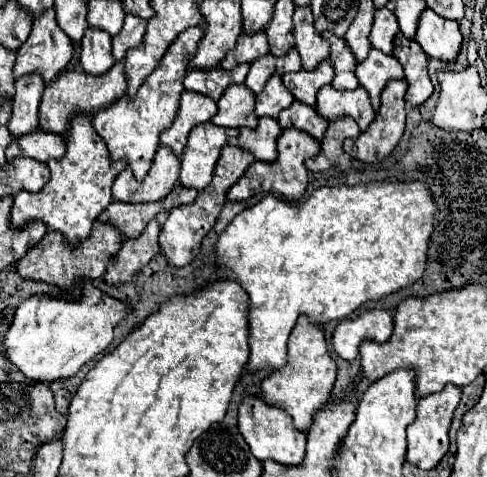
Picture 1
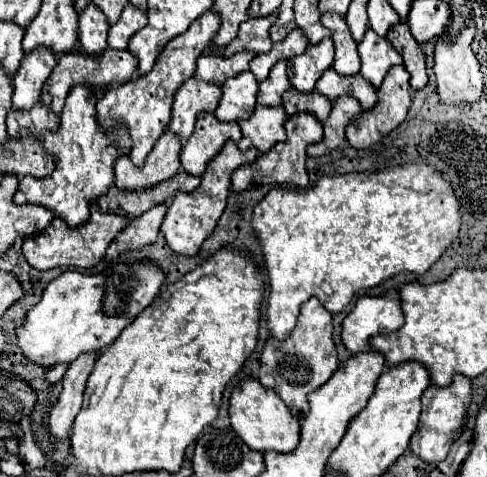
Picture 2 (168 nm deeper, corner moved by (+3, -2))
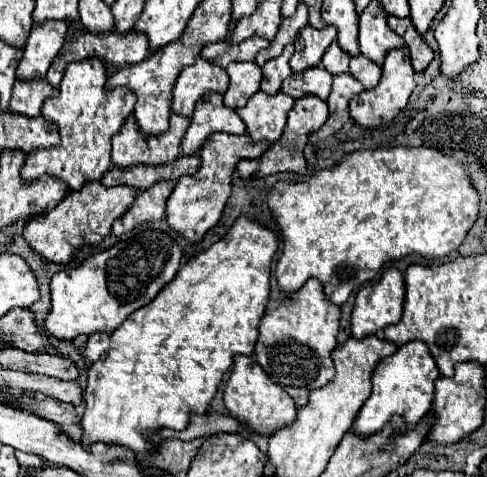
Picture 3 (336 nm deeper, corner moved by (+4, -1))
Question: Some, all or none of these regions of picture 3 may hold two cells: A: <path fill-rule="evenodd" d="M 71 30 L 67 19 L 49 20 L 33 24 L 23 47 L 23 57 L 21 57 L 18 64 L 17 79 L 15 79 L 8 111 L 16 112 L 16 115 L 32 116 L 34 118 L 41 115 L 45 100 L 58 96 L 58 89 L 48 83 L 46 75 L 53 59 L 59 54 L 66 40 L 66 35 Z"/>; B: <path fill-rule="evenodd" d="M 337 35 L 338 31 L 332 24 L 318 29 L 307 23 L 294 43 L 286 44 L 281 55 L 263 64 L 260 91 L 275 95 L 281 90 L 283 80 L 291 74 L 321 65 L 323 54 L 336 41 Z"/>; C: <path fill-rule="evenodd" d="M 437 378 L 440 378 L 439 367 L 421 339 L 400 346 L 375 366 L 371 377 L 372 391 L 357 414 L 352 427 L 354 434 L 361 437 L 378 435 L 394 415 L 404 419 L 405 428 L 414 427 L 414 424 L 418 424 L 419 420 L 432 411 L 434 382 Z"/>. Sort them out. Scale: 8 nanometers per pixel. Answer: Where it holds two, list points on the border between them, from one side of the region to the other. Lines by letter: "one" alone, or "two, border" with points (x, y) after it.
A: two, border (45, 77), (31, 79), (17, 79)
B: two, border (294, 43), (294, 51), (288, 61), (289, 66), (294, 72)
C: one

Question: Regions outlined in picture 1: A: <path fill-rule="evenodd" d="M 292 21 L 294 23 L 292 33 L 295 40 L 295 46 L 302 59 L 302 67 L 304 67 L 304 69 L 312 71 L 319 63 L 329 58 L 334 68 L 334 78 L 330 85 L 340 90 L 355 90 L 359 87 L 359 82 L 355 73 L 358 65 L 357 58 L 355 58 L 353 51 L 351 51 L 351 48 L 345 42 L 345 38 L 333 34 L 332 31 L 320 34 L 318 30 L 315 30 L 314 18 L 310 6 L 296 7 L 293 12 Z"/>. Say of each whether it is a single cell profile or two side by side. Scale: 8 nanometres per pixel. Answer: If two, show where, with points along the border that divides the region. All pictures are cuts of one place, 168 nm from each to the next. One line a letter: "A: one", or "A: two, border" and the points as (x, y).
A: two, border (321, 36), (329, 41), (330, 52), (328, 57)

